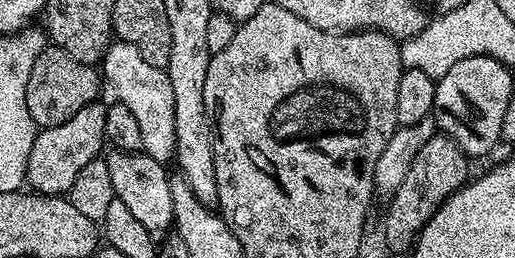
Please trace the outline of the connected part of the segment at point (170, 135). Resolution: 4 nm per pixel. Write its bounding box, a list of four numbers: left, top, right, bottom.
[100,40,176,162]

